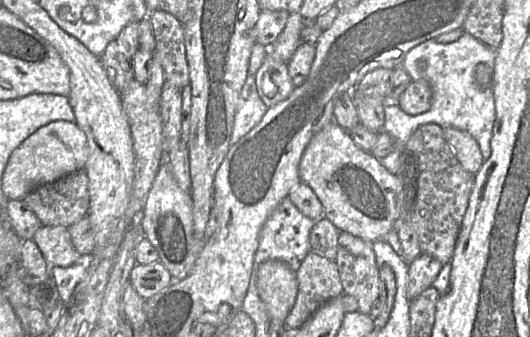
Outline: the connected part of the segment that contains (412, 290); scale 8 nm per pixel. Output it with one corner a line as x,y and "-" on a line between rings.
420,254
408,268
406,290
409,300
414,299
424,290
433,286
433,282
443,266
436,258
427,254

